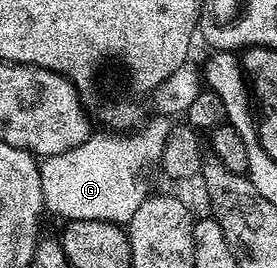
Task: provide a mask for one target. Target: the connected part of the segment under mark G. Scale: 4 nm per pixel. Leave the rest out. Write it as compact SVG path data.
M168 116L154 118L149 129L138 128L124 135L117 131L94 132L79 147L44 158L40 167L46 210L65 221L95 219L127 226L139 205L150 196L149 172L160 162L171 128Z

